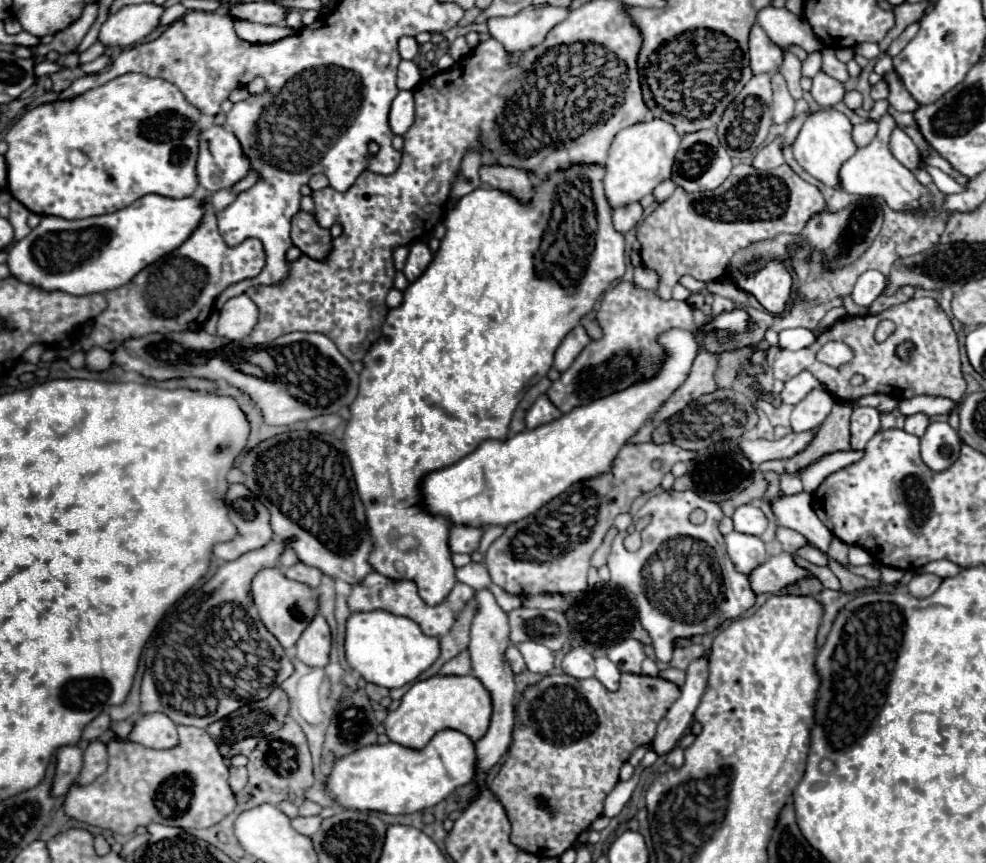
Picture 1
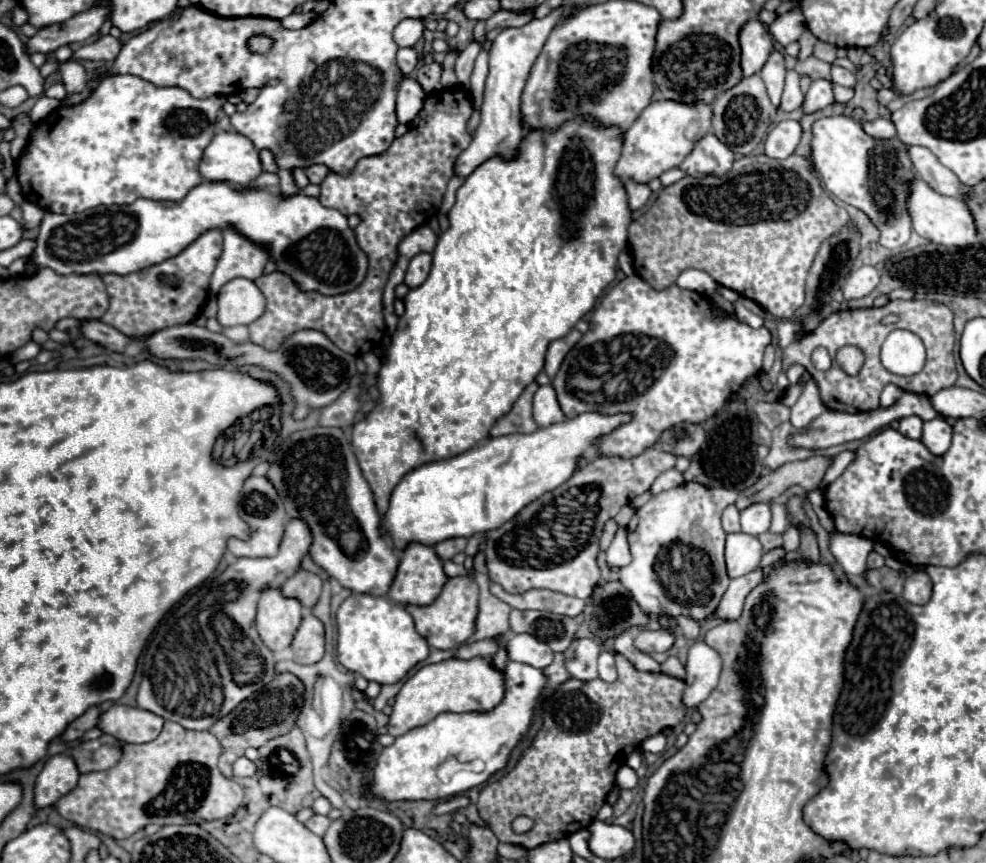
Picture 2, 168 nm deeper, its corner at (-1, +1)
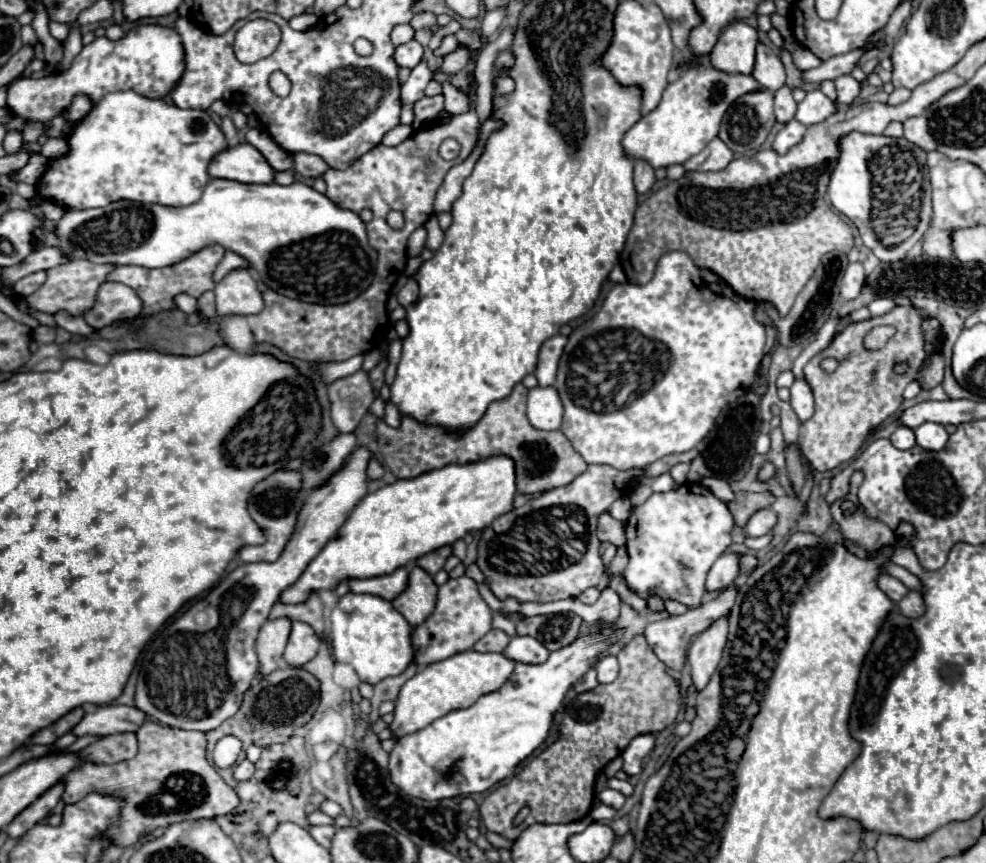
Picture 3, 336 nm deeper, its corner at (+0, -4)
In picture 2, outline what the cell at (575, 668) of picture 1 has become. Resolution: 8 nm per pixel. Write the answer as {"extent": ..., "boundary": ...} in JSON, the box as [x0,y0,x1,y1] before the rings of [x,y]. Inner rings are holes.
{"extent":[565,639,601,681],"boundary":[[[579,639],[579,645],[575,649],[575,657],[565,659],[565,667],[571,677],[581,681],[591,681],[597,677],[597,657],[601,653],[601,647],[593,639]]]}

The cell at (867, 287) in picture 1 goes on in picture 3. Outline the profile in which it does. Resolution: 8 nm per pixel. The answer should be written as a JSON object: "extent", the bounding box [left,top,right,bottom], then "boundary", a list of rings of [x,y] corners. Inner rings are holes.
{"extent":[840,262,866,300],"boundary":[[[850,262],[846,268],[846,274],[842,278],[842,290],[840,290],[842,300],[854,300],[860,294],[864,280],[866,280],[864,266],[860,262]]]}

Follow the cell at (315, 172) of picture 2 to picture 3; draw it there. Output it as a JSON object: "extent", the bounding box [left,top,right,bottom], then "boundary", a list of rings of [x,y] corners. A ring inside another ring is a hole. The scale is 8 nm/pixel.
{"extent":[294,154,328,178],"boundary":[[[294,154],[294,172],[304,178],[316,178],[322,176],[328,170],[328,164],[316,156],[316,154]]]}

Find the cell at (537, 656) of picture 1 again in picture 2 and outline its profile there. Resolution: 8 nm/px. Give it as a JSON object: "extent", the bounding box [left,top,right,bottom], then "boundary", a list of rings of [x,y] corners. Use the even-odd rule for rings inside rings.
{"extent":[507,633,553,669],"boundary":[[[527,633],[509,637],[507,653],[509,653],[511,661],[527,663],[537,669],[545,669],[553,663],[553,651],[545,643],[537,641],[535,637],[531,637]]]}

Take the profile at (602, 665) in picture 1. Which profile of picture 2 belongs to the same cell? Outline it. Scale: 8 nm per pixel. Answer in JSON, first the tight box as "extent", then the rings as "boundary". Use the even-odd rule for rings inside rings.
{"extent":[599,651,617,683],"boundary":[[[603,651],[599,655],[599,679],[613,683],[617,679],[617,669],[615,669],[615,653]]]}

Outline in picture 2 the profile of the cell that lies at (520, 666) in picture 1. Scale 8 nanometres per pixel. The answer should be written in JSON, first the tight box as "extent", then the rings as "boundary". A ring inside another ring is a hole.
{"extent":[369,663,545,801],"boundary":[[[507,663],[507,693],[505,699],[489,713],[441,713],[431,723],[411,729],[409,733],[395,739],[393,745],[385,747],[373,767],[373,781],[369,783],[369,797],[383,801],[439,801],[453,797],[461,791],[467,791],[475,785],[485,783],[495,771],[503,769],[511,749],[525,737],[531,719],[533,707],[541,689],[545,687],[545,675],[541,669],[535,669],[525,663]],[[447,757],[457,757],[461,763],[473,759],[483,761],[483,771],[477,773],[477,779],[449,781],[443,783],[437,777],[439,765]]]}

